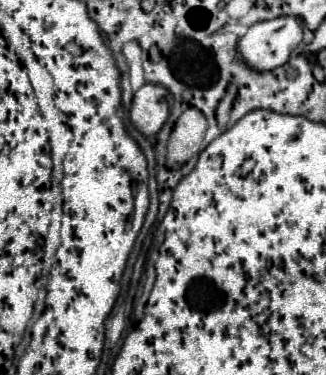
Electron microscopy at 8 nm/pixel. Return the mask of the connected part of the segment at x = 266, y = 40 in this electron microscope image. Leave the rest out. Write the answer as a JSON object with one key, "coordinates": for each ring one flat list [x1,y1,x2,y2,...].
{"coordinates":[[282,16,268,22,258,22,238,40,242,62,254,72,274,70,288,62,290,52,302,42,302,22]]}

